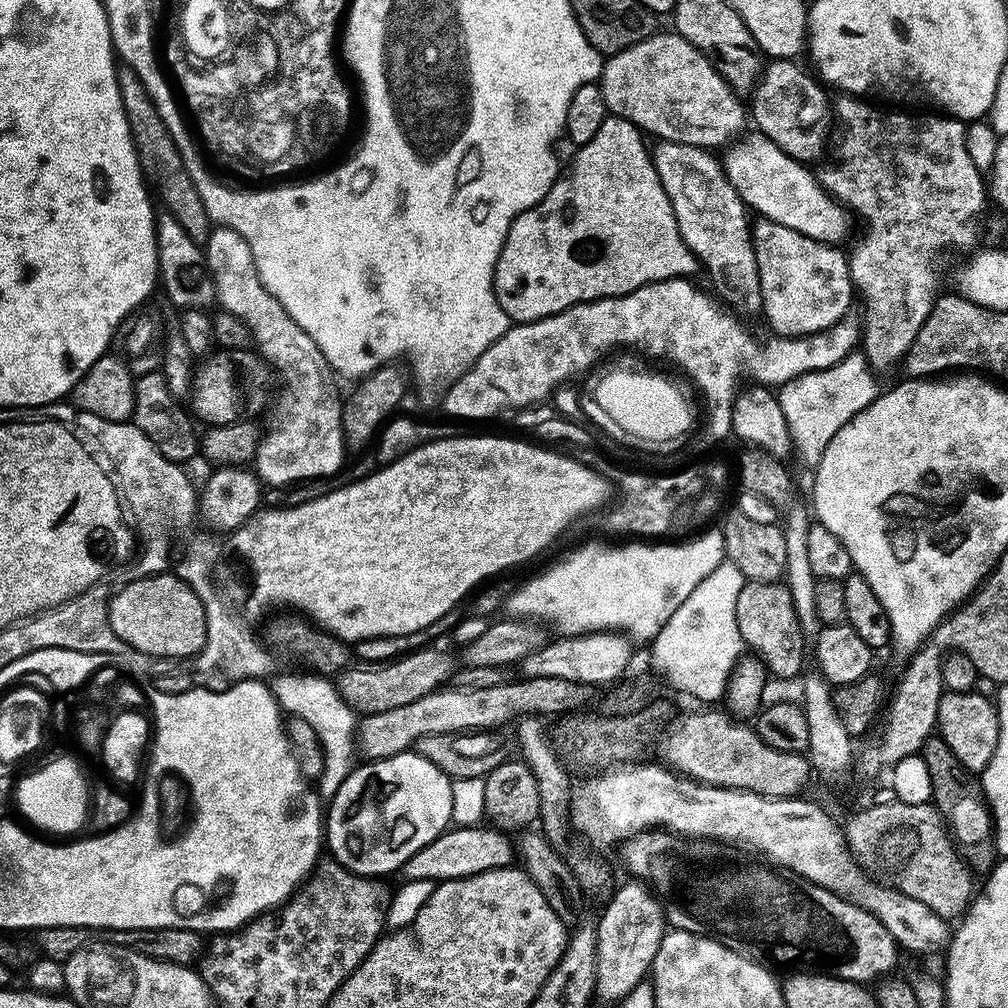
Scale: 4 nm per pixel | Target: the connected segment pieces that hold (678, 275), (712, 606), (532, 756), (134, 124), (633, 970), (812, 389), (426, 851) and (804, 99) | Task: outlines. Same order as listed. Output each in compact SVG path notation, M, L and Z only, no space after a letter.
M609 115L602 130L598 130L594 142L583 145L577 151L580 153L573 158L572 165L569 168L567 166L563 175L557 179L556 185L549 190L544 201L530 211L521 213L513 222L496 267L496 297L513 325L533 324L539 320L562 314L571 308L577 308L579 304L593 304L595 300L616 300L619 296L629 296L651 284L695 277L696 268L698 269L697 256L683 240L672 203L660 181L653 153L644 145L644 140L646 141L645 133L631 122Z
M725 562L682 602L678 614L666 622L652 648L652 660L662 675L680 692L701 700L701 705L716 706L728 694L733 672L746 652L742 634L738 630L738 597L745 586L742 570Z
M532 715L521 717L515 723L518 744L521 747L521 761L530 767L539 783L540 808L539 818L541 833L547 841L553 845L555 850L563 851L564 846L570 840L572 826L570 823L570 803L572 800L572 780L568 776L567 770L562 766L557 752L552 748L550 738L546 731L549 730L551 719L542 715Z
M121 65L117 69L119 78L119 93L122 94L123 109L126 110L127 121L130 123L132 137L135 140L136 152L139 154L140 164L144 168L145 175L153 185L157 186L160 196L165 204L164 208L180 222L180 226L186 230L188 236L198 245L207 245L209 234L213 224L209 218L205 203L186 170L185 160L178 150L169 128L162 121L162 116L154 106L149 92L142 85L134 70L128 65Z
M631 882L615 889L612 902L598 923L598 978L596 994L602 1001L609 1000L612 1006L630 995L639 984L649 979L648 971L660 956L660 947L665 947L670 932L668 914L655 892L643 882Z
M855 352L828 371L800 376L779 391L780 405L786 414L796 448L810 468L819 467L830 442L854 417L864 412L876 400L875 375L863 353Z
M485 826L477 827L459 827L440 836L430 846L422 849L414 856L402 869L402 874L409 883L414 881L437 881L446 882L452 880L464 880L467 877L476 877L478 874L488 873L490 870L511 867L516 860L516 850L513 844L507 839L505 833L491 828L488 830Z
M772 60L765 67L755 92L750 96L750 116L760 127L757 128L759 135L774 142L774 146L790 158L808 166L824 152L824 143L828 140L824 134L830 112L824 109L828 104L824 97L825 85L815 75L807 76L798 65L796 60Z

